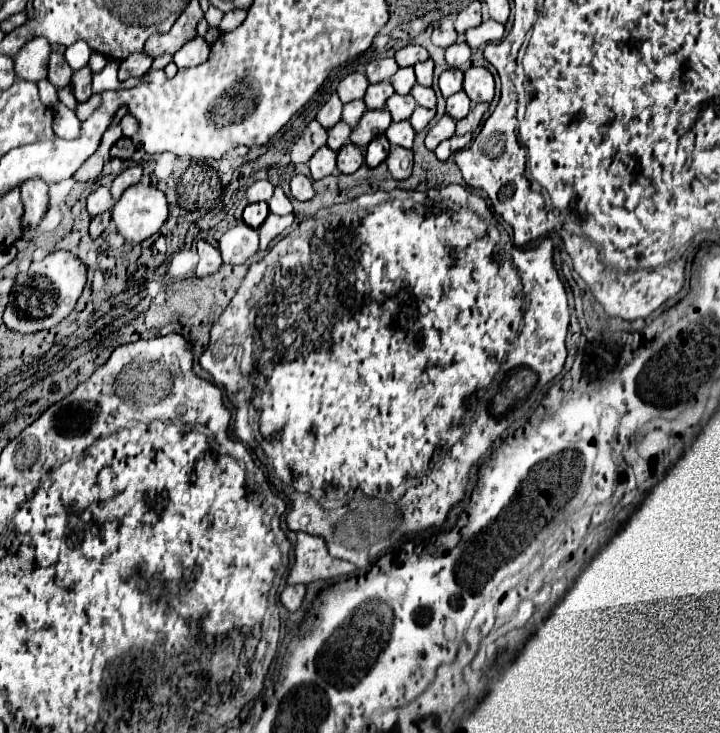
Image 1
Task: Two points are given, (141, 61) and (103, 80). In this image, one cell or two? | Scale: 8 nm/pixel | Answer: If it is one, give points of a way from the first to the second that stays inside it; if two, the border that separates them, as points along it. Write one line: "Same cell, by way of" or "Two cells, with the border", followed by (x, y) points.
Two cells, with the border (119, 61), (119, 71), (117, 76), (121, 82), (124, 82), (129, 78), (143, 78)

